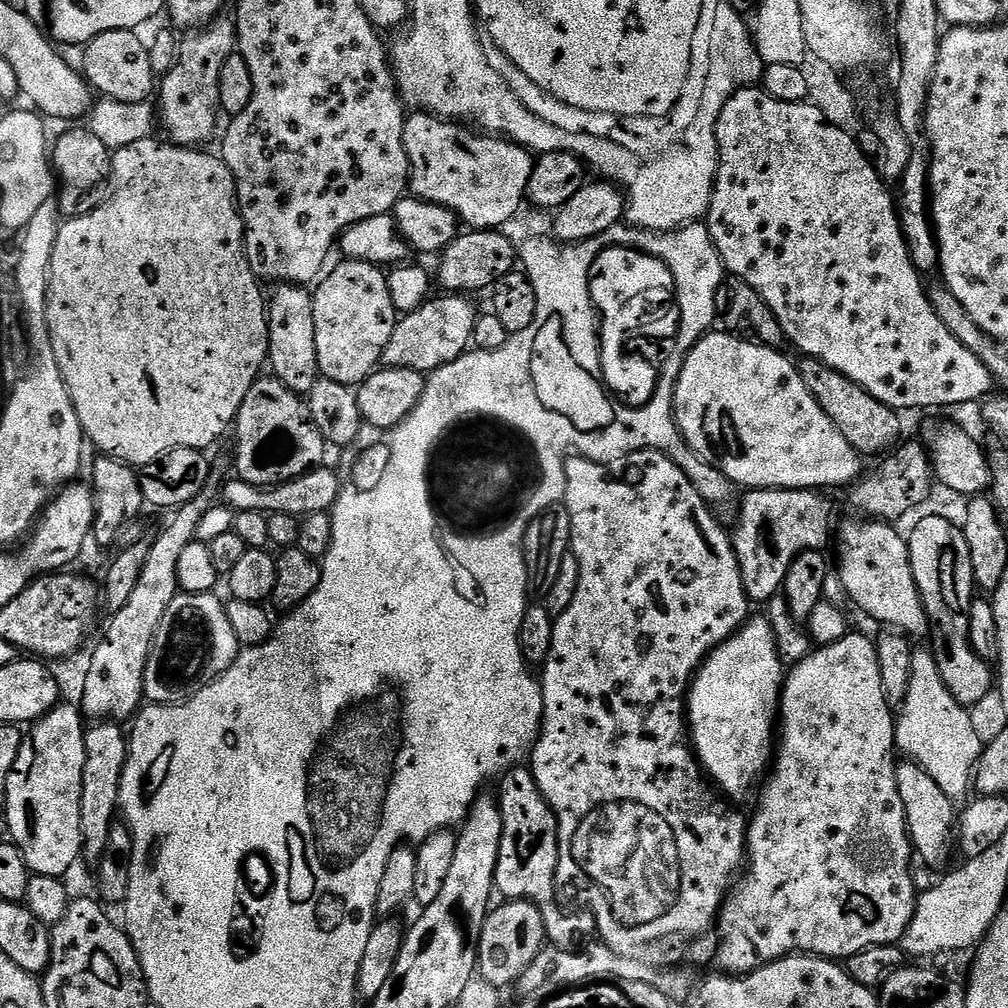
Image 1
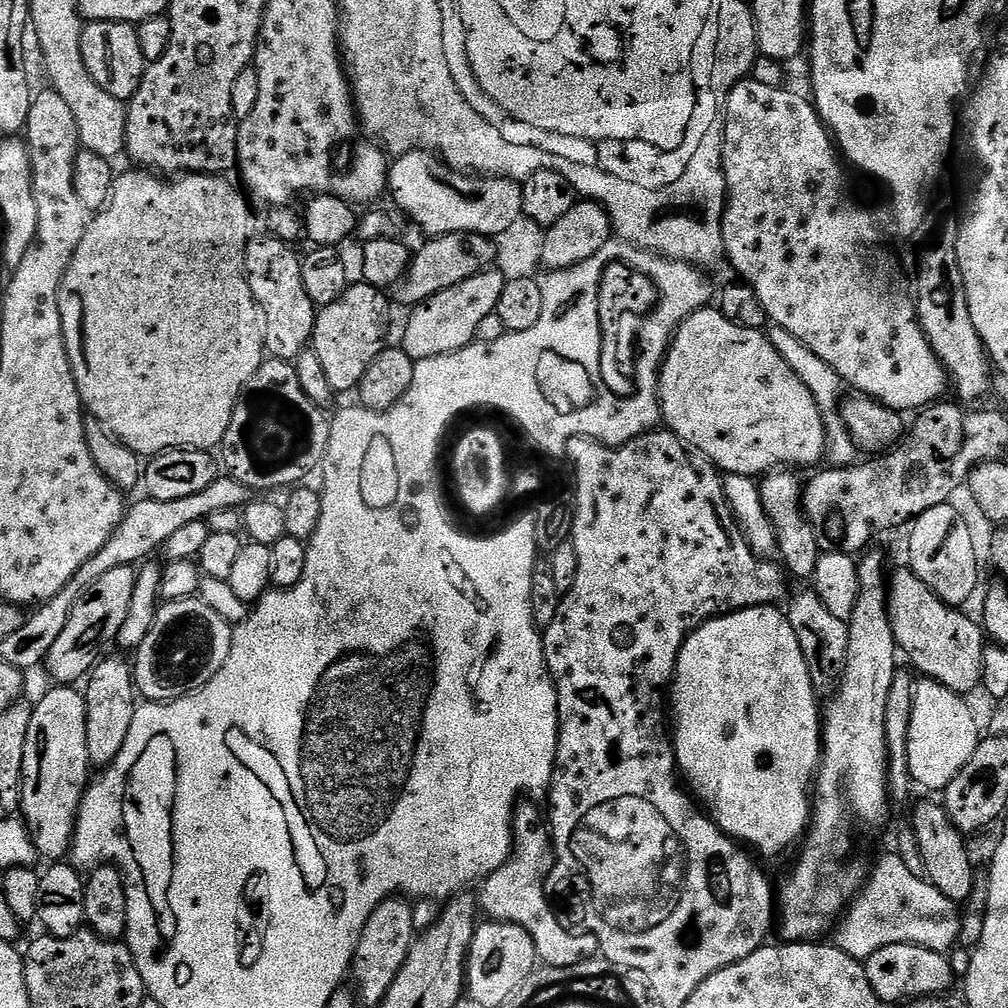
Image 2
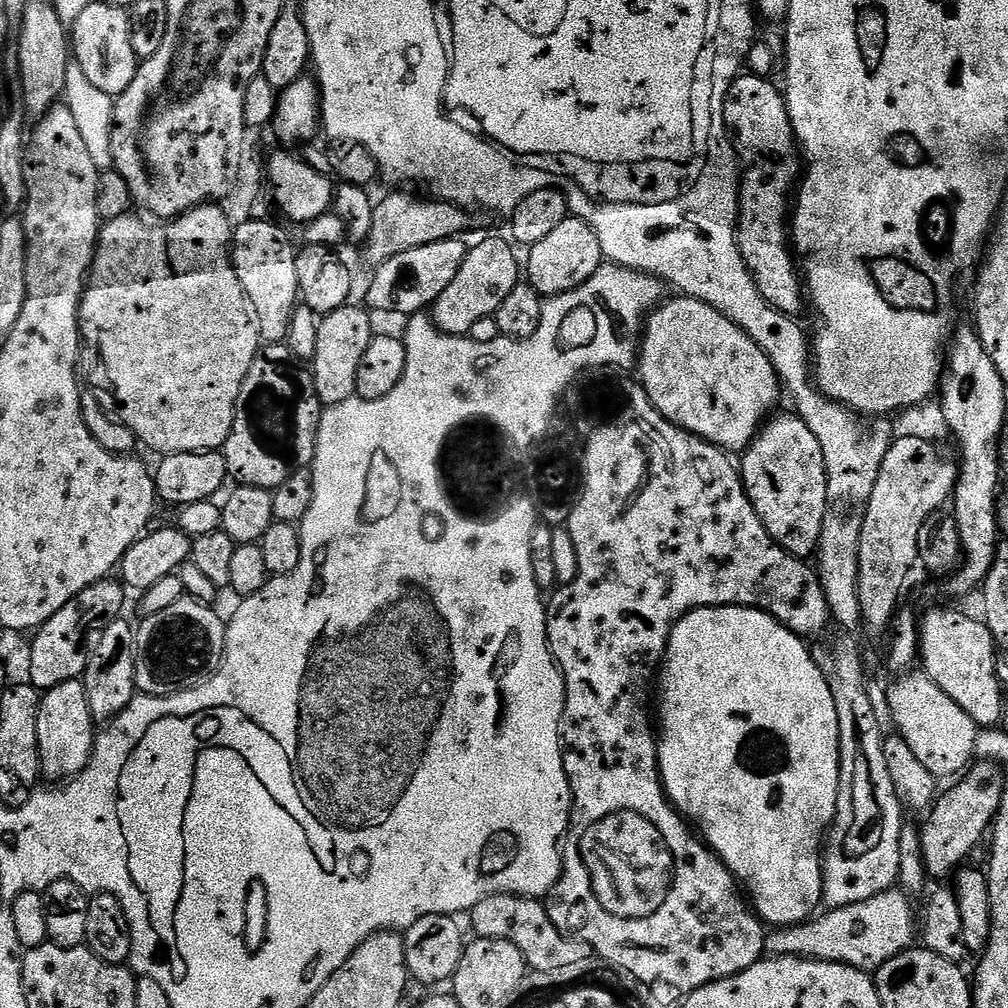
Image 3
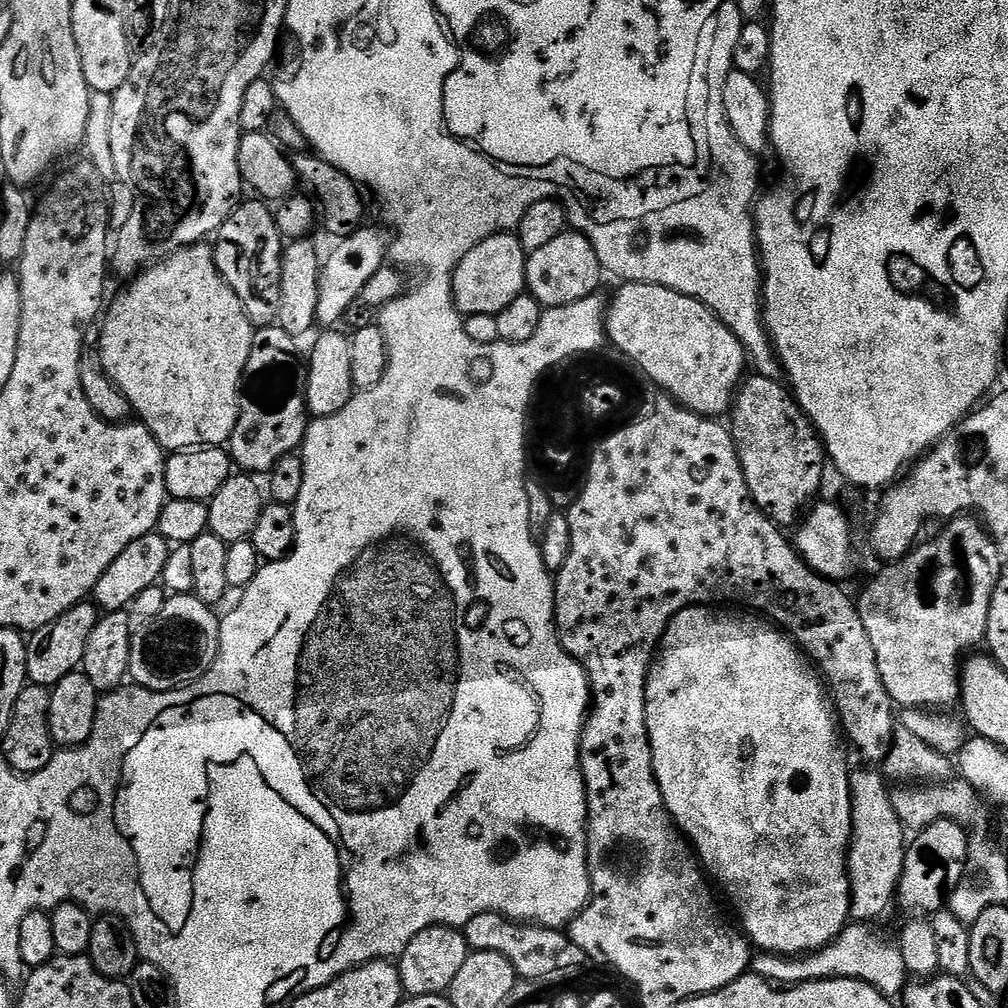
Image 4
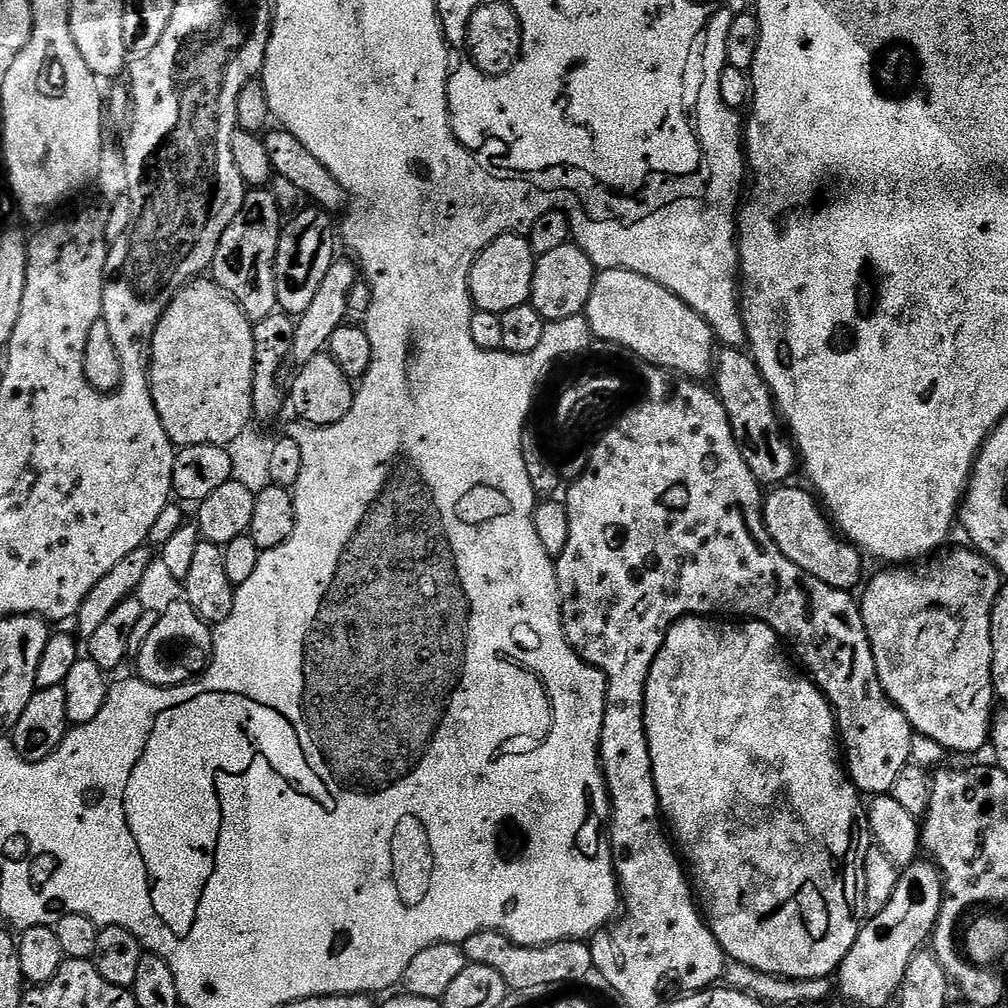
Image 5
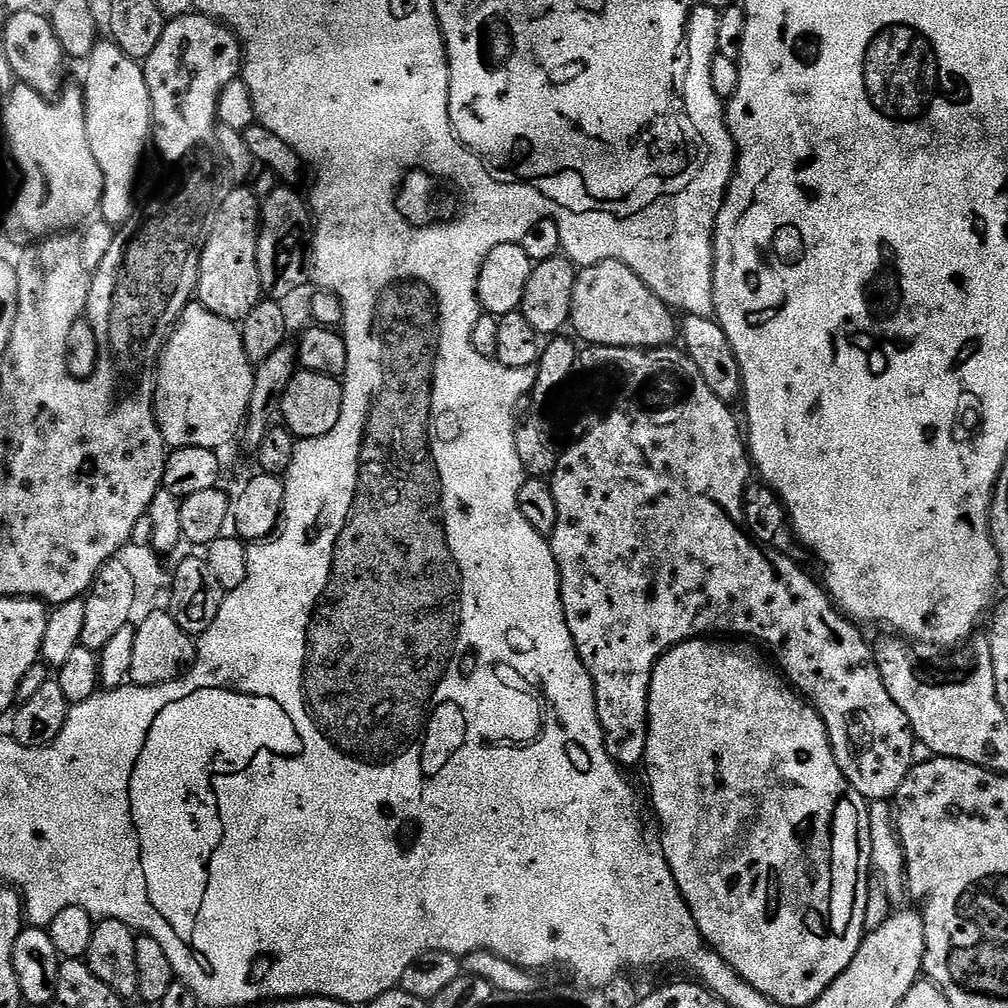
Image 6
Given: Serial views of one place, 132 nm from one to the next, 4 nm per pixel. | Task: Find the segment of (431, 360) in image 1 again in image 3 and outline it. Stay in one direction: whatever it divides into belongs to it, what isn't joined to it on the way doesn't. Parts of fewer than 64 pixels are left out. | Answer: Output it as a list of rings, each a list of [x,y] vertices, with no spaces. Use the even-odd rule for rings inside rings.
[[[492,236],[481,244],[472,244],[458,270],[457,277],[430,308],[430,315],[436,327],[445,336],[468,336],[482,318],[495,316],[498,306],[510,295],[510,290],[521,283],[522,264],[516,261],[517,249],[507,239]]]

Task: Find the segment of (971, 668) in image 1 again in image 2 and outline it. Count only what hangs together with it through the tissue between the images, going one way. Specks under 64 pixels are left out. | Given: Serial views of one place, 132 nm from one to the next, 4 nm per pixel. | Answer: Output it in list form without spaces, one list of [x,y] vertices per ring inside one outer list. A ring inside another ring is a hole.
[[[950,503],[942,506],[934,506],[926,510],[921,516],[911,521],[910,529],[912,533],[908,536],[908,560],[910,570],[920,579],[927,588],[929,588],[940,601],[949,606],[961,606],[970,597],[975,588],[981,587],[982,570],[975,564],[973,543],[970,533],[966,528],[966,522],[958,514],[956,509],[952,508]]]

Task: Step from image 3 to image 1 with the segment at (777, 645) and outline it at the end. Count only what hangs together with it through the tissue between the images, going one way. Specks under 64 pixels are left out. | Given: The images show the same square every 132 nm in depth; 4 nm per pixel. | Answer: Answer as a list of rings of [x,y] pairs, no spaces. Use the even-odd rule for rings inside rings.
[[[767,615],[755,616],[745,620],[732,637],[704,659],[690,681],[686,697],[690,747],[707,779],[733,801],[742,799],[752,787],[755,789],[769,771],[780,689],[786,675]]]

